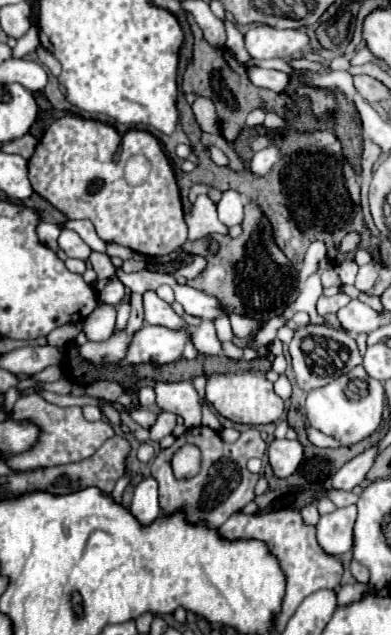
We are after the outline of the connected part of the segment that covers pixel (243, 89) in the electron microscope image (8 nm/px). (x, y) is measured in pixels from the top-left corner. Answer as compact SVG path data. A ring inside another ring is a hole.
M193 25L193 35L195 35L195 49L193 49L193 61L189 63L185 75L183 75L183 91L185 93L195 93L197 97L207 97L215 103L217 115L221 121L221 135L227 137L237 137L239 131L245 125L245 117L249 111L255 107L265 107L265 109L275 109L279 115L283 113L285 103L291 99L285 93L275 93L269 89L257 89L253 83L247 79L247 69L243 63L239 63L231 51L227 49L213 49L201 35L201 29Z

